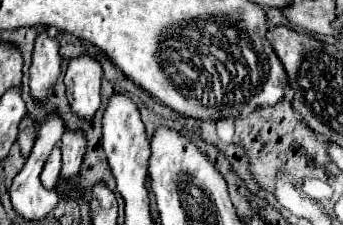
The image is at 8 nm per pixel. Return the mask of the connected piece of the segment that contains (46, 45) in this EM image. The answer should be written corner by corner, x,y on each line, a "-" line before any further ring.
41,31
35,49
33,49
33,65
31,65
31,97
35,101
43,101
53,93
53,87
61,75
61,55
59,43
49,31

